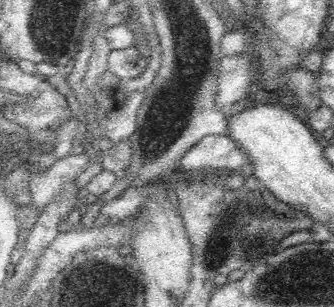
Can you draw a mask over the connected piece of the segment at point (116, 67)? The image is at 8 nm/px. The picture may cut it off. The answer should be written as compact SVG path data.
M135 45L122 50L114 50L107 57L107 67L112 74L122 80L138 78L149 64L148 55L141 54Z

